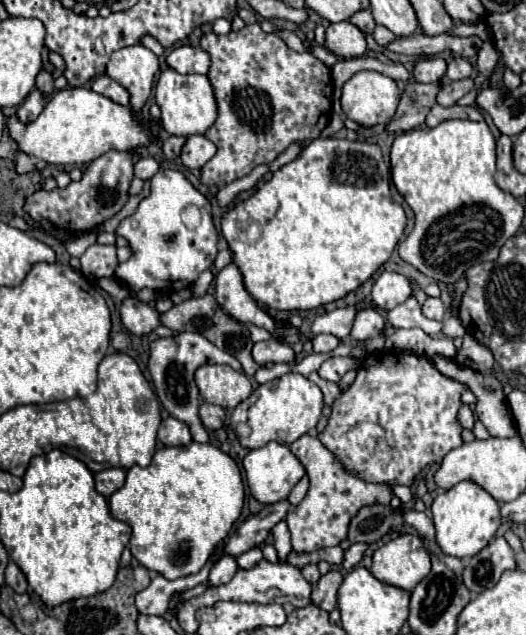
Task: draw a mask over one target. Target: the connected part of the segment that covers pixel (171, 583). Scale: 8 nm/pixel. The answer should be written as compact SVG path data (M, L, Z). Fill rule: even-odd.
M220 544L214 554L210 556L210 560L206 562L206 566L194 574L194 576L184 576L184 578L176 578L176 580L166 580L164 576L156 574L150 582L148 588L144 588L142 592L136 594L136 608L140 614L154 614L154 616L164 616L164 612L168 610L170 604L170 596L174 592L186 592L198 584L208 584L208 572L210 572L210 562L216 554L220 554L224 550L224 546Z

